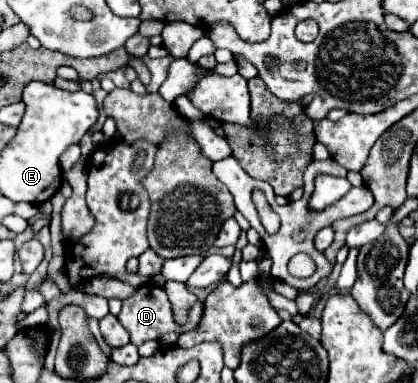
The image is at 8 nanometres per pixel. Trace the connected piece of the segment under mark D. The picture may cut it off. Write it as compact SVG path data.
M148 283L148 285L138 287L138 289L132 293L132 297L124 299L124 305L122 305L122 311L120 311L120 315L118 315L118 321L120 321L120 323L124 325L124 329L130 333L130 341L132 341L134 345L140 345L140 343L144 343L144 341L148 341L148 339L160 339L160 335L170 333L170 331L174 331L174 333L192 331L192 329L196 329L200 317L202 317L202 303L198 301L198 303L190 309L188 321L186 321L184 325L176 325L174 315L172 315L172 305L170 305L170 301L168 301L164 289L158 287L158 285Z

